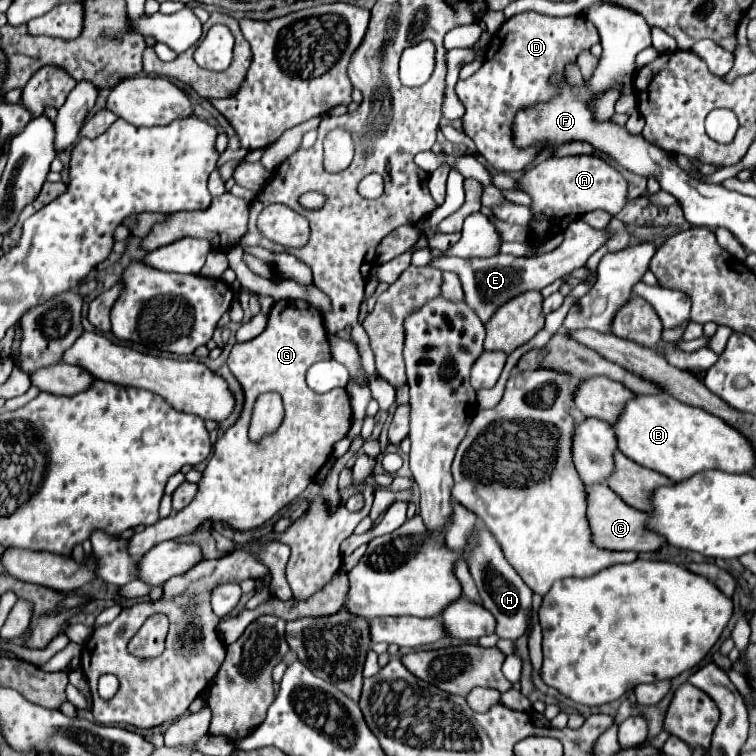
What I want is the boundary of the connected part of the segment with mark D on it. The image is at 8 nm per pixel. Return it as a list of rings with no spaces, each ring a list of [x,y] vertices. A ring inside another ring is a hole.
[[[523,12],[503,22],[493,34],[483,66],[467,80],[457,82],[457,96],[465,106],[463,132],[475,142],[485,162],[499,172],[523,170],[543,148],[515,148],[511,138],[511,120],[519,108],[545,102],[555,94],[549,86],[551,74],[563,74],[565,66],[577,58],[579,52],[589,50],[599,42],[597,28],[581,14],[555,18],[539,12]]]

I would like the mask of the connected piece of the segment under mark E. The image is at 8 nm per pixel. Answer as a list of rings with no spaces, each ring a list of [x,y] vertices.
[[[575,220],[567,228],[567,236],[559,248],[553,252],[541,254],[541,256],[531,256],[531,258],[517,258],[511,254],[495,254],[489,258],[433,258],[429,266],[435,266],[439,270],[451,270],[459,274],[463,290],[465,290],[465,302],[477,312],[481,322],[487,322],[493,312],[505,304],[509,298],[519,296],[525,290],[541,290],[553,280],[573,272],[575,268],[585,266],[587,258],[599,250],[609,238],[611,230],[595,230],[583,220]]]

